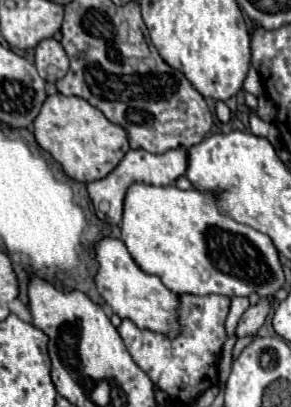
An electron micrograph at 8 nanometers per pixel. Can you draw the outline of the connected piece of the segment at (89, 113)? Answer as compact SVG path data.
M47 96L33 122L33 134L37 144L63 166L69 178L85 184L105 178L129 150L127 132L109 122L97 108L79 96Z

